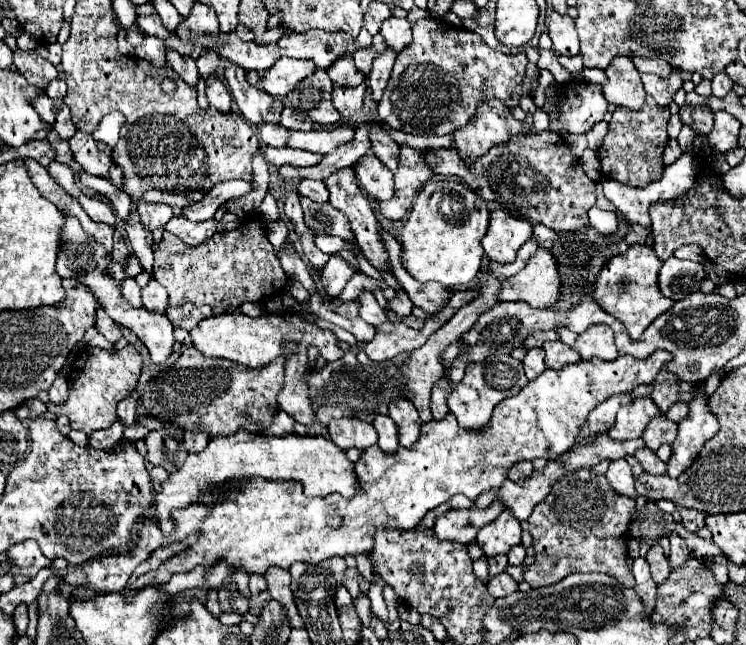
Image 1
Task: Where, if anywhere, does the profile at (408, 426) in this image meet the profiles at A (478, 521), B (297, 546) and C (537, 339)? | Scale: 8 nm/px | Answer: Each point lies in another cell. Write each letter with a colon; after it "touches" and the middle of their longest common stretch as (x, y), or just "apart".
A: apart
B: touches (416, 441)
C: apart

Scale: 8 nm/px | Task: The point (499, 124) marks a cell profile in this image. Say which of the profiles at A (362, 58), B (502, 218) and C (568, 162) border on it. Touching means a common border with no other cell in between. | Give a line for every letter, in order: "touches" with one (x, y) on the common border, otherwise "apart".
A: apart
B: apart
C: touches (487, 148)

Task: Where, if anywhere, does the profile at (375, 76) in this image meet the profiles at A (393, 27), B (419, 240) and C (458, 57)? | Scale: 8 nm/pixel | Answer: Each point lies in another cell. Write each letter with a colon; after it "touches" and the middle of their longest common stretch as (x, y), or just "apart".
A: touches (392, 49)
B: apart
C: touches (389, 78)

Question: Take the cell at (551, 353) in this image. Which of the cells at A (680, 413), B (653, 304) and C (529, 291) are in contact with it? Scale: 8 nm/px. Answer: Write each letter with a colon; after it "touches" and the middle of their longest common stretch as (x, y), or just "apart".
A: apart
B: apart
C: apart

